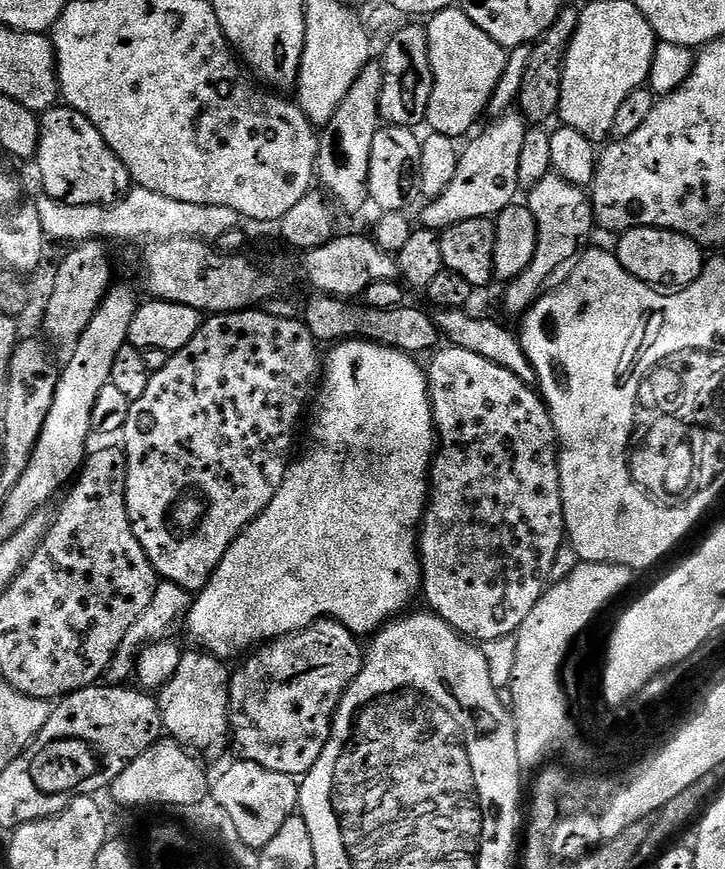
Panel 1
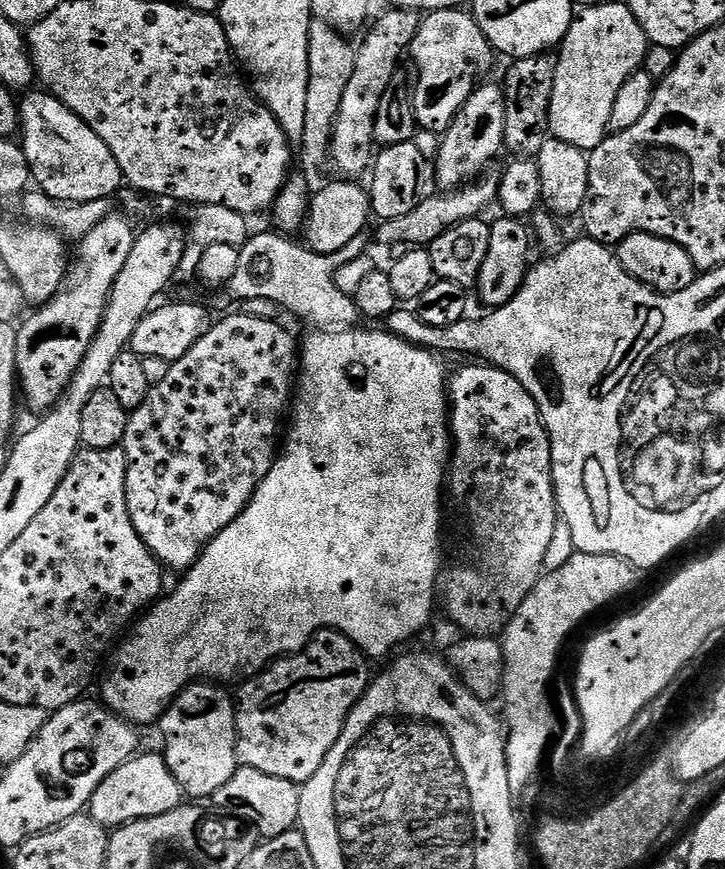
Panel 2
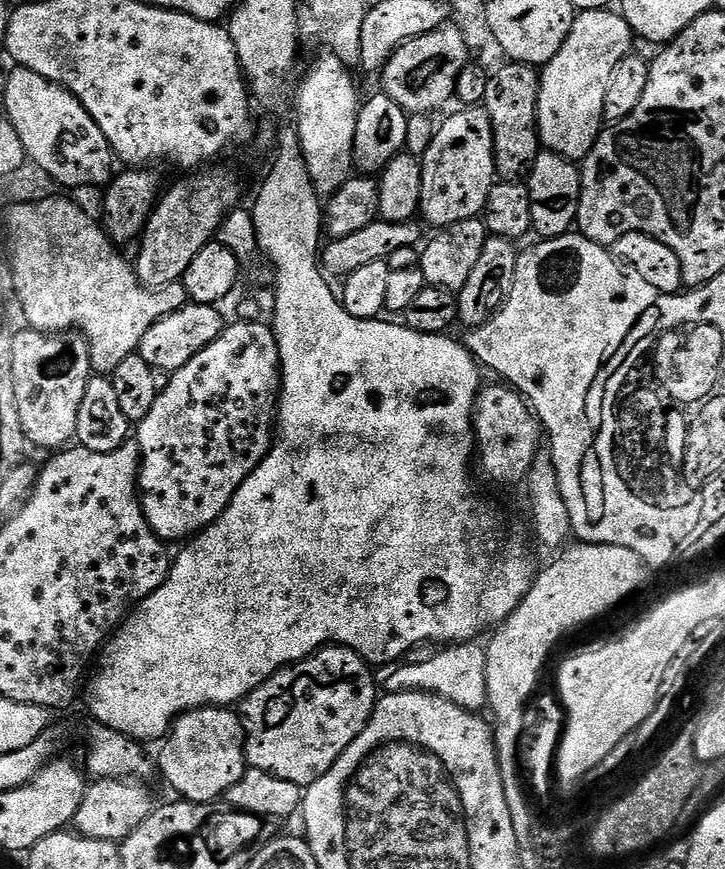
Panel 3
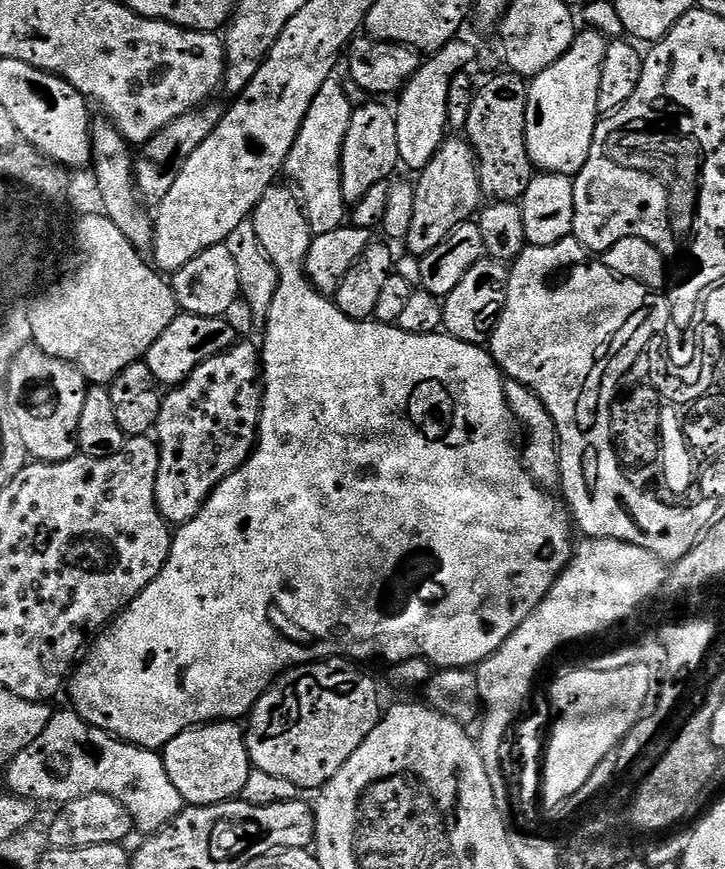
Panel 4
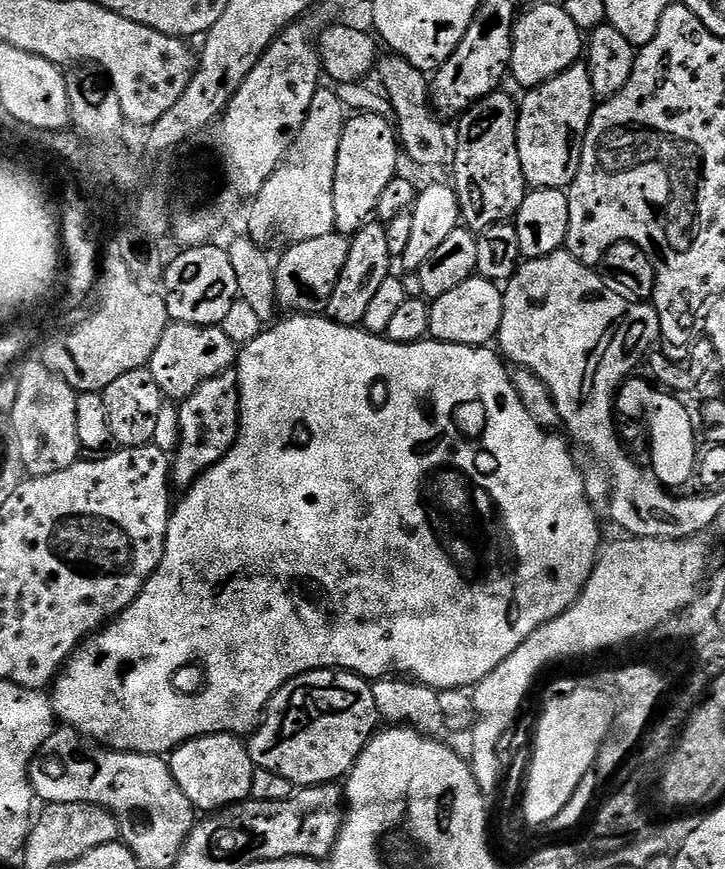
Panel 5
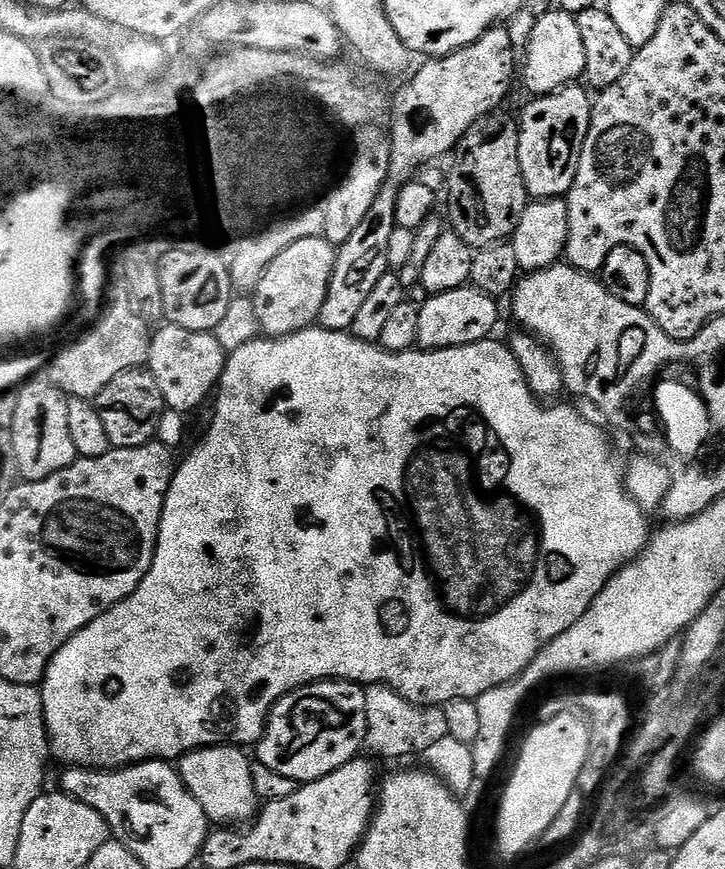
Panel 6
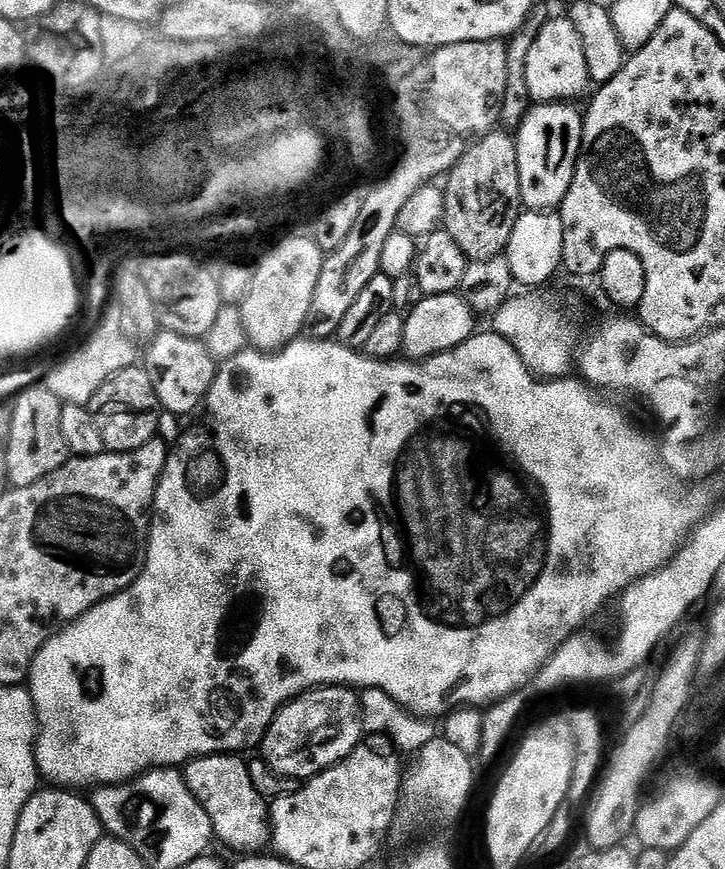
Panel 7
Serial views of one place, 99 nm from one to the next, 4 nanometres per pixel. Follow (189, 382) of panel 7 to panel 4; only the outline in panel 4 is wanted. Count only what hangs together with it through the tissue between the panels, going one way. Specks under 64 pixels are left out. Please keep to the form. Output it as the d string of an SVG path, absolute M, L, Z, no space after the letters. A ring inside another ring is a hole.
M180 314L150 346L146 363L154 374L157 384L161 386L183 384L186 378L190 378L190 374L194 374L194 370L198 370L198 366L202 366L202 362L222 354L237 343L237 340L238 335L234 327L230 326L225 317Z

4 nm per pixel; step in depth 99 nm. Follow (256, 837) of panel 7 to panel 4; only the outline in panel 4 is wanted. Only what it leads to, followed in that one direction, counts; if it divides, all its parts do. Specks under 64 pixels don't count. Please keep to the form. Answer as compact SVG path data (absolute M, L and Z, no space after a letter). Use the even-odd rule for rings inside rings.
M218 720L186 729L162 749L162 755L166 774L170 774L170 782L174 782L178 794L182 794L185 805L197 808L237 799L253 770L245 729L230 720Z

